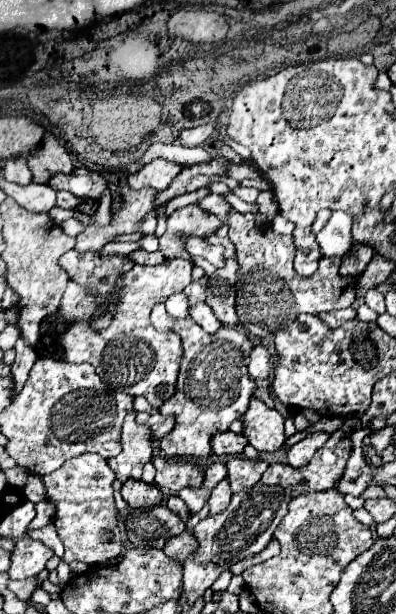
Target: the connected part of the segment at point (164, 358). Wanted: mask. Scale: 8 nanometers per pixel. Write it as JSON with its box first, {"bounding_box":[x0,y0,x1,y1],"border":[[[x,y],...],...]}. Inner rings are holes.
{"bounding_box":[63,258,193,410],"border":[[[173,258],[159,266],[133,266],[115,284],[109,300],[119,300],[111,324],[105,330],[95,330],[91,322],[101,316],[101,308],[87,322],[79,322],[67,330],[63,336],[65,360],[69,362],[89,362],[97,368],[101,380],[117,392],[131,396],[143,396],[155,410],[161,408],[175,390],[177,370],[181,362],[181,340],[173,332],[157,332],[149,320],[151,308],[157,302],[165,302],[171,294],[183,292],[191,282],[193,264],[183,258]]]}

